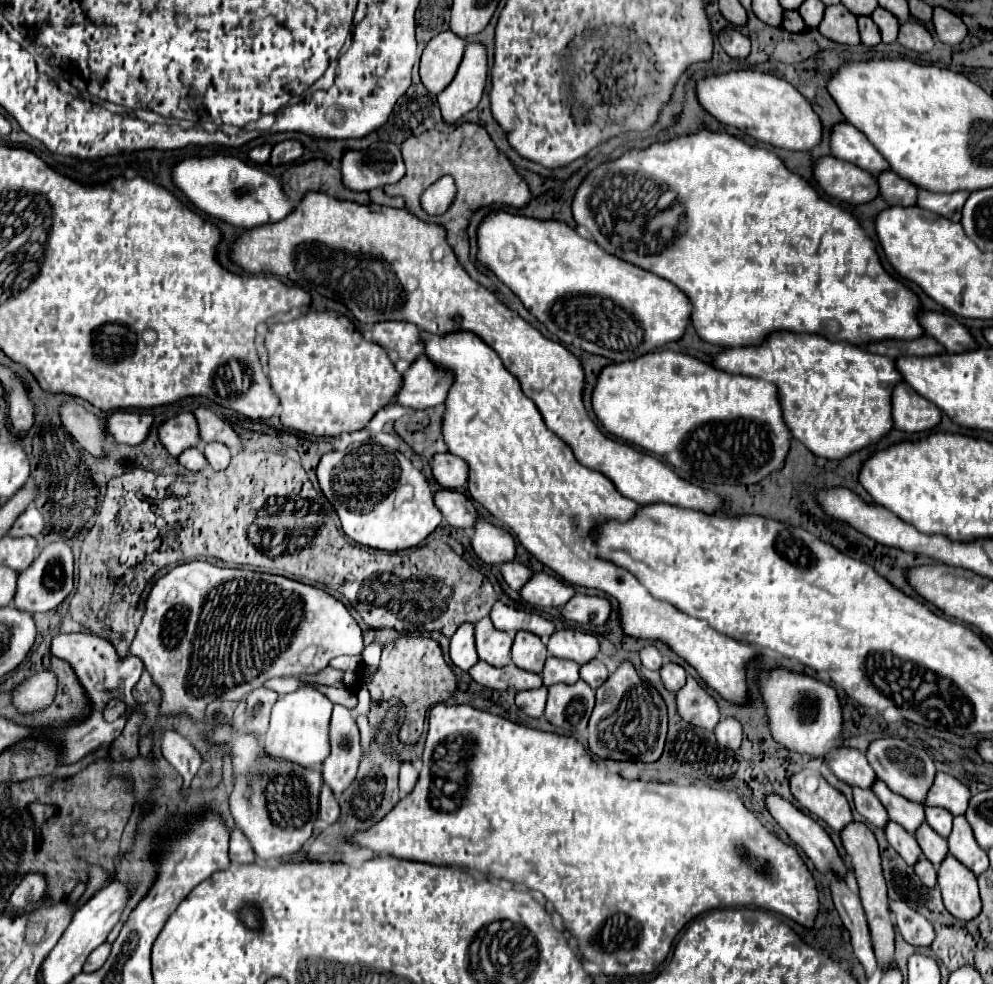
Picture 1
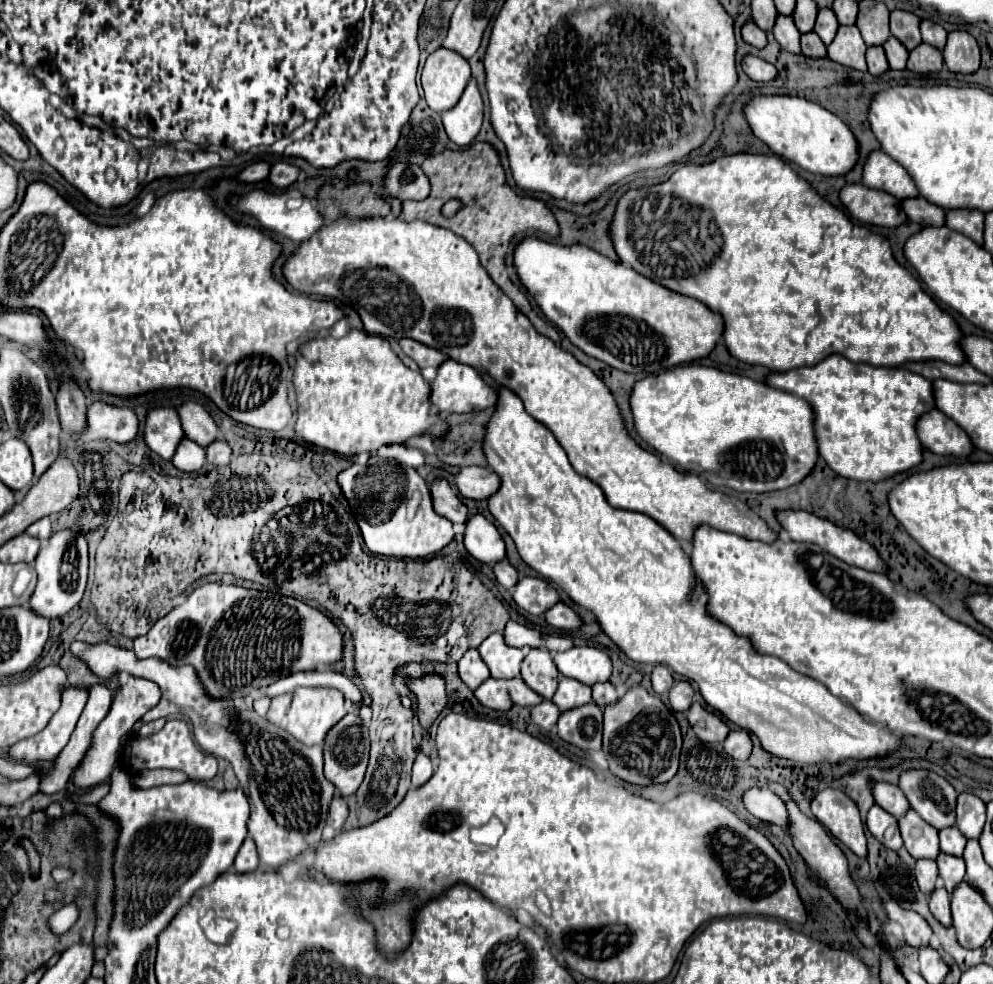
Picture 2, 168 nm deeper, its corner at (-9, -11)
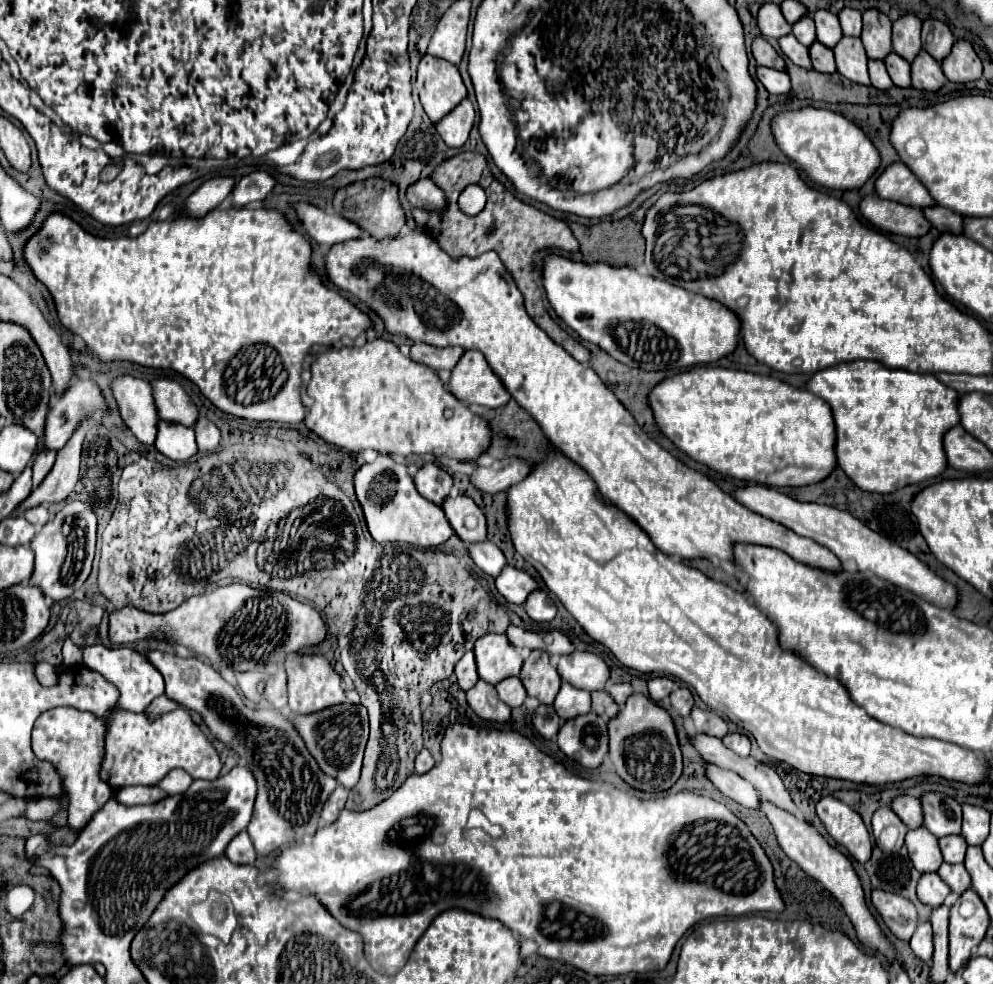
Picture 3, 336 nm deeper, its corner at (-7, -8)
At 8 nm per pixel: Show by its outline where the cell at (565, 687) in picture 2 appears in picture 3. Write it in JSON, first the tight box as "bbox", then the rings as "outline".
{"bbox":[554,683,590,721],"outline":[[[562,683],[560,693],[554,701],[554,709],[564,721],[578,717],[580,713],[590,713],[590,693],[584,693],[582,689],[576,689],[568,683]]]}

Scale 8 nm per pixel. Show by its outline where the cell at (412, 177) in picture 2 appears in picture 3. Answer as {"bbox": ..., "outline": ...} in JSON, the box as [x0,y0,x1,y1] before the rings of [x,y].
{"bbox":[408,179,448,213],"outline":[[[420,179],[418,183],[414,183],[408,189],[408,201],[412,203],[412,207],[424,209],[424,211],[442,213],[448,207],[444,191],[440,187],[436,187],[432,179]]]}

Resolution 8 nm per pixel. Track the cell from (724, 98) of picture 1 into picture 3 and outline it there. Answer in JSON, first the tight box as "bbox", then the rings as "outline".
{"bbox":[772,107,880,191],"outline":[[[804,107],[798,111],[784,111],[774,117],[772,131],[782,153],[822,187],[840,191],[860,189],[880,167],[880,153],[864,131],[846,117],[828,109]]]}

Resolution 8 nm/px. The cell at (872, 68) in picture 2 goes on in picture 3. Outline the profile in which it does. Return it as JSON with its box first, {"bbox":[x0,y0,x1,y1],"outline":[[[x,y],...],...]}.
{"bbox":[868,61,894,91],"outline":[[[868,61],[868,69],[870,69],[872,85],[874,85],[876,89],[886,91],[886,89],[890,89],[890,87],[894,85],[892,79],[888,77],[888,73],[886,73],[886,67],[884,67],[882,61]]]}

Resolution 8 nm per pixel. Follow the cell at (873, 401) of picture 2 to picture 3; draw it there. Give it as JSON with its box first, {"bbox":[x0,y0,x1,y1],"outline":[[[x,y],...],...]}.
{"bbox":[806,361,960,493],"outline":[[[852,361],[818,371],[806,385],[808,391],[830,403],[836,421],[836,455],[838,465],[864,491],[894,493],[906,485],[918,485],[942,475],[948,467],[944,451],[944,435],[960,423],[960,393],[942,385],[934,375],[910,373],[904,369],[888,369],[876,361]]]}

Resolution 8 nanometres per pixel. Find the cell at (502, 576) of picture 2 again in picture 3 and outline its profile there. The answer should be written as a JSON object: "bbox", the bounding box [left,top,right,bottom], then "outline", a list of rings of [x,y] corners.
{"bbox":[466,541,506,577],"outline":[[[492,541],[472,543],[472,545],[466,545],[466,549],[468,549],[468,555],[472,557],[472,561],[476,563],[476,567],[480,567],[486,575],[496,577],[506,565],[506,557]]]}

